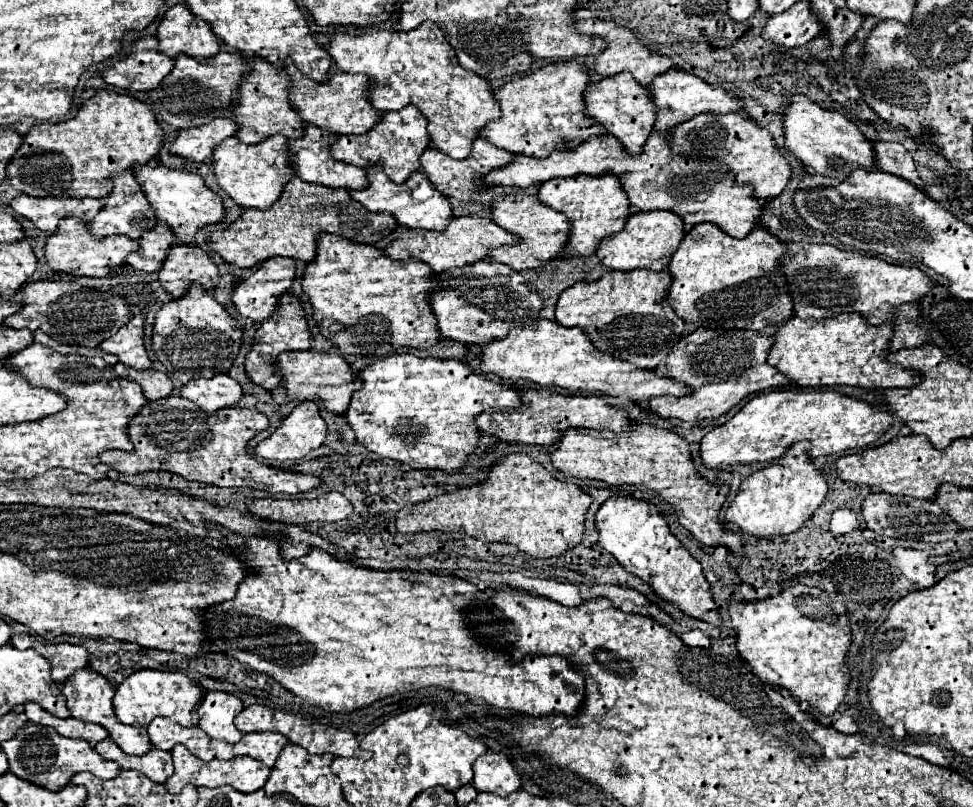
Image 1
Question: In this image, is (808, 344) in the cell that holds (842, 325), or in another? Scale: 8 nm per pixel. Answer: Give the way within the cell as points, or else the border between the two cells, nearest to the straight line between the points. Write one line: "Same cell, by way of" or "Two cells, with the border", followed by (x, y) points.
Same cell, by way of (827, 343)

